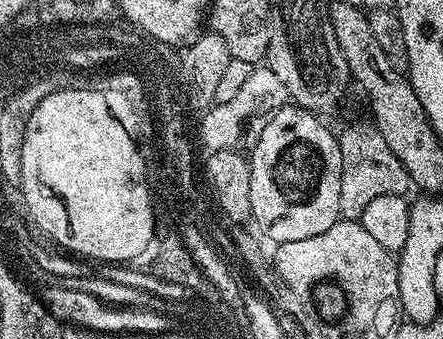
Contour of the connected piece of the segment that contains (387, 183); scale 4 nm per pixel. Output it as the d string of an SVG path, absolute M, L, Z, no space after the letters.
M371 122L352 124L339 129L338 139L342 150L342 194L340 195L340 214L343 219L359 221L362 210L386 194L404 196L410 188L408 172L402 166L398 154L390 150L386 138Z

